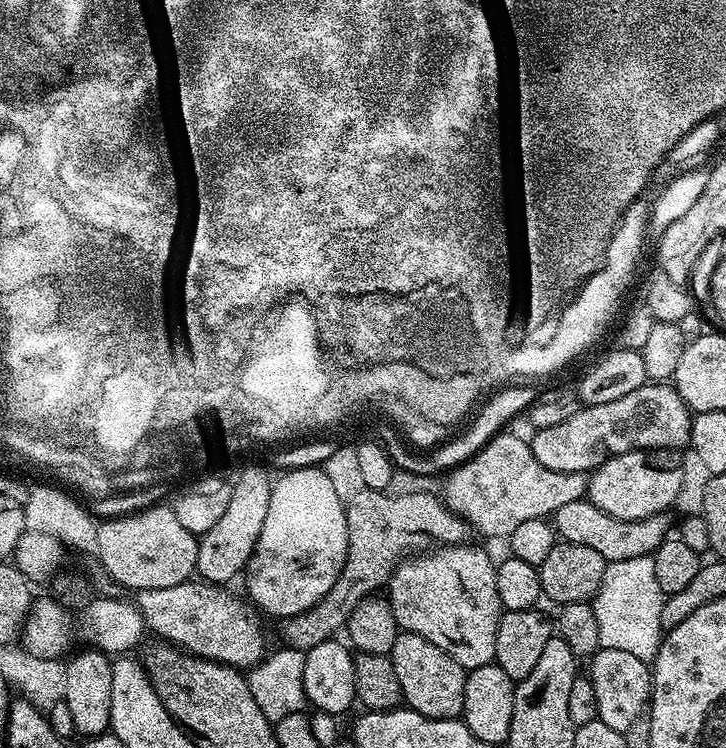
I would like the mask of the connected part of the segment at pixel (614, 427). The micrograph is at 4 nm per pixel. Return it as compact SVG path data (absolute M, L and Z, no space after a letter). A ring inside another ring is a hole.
M649 382L638 390L618 398L618 402L602 402L581 407L558 426L535 429L530 443L534 458L550 470L591 473L612 456L637 450L689 447L693 413L682 402L668 382Z

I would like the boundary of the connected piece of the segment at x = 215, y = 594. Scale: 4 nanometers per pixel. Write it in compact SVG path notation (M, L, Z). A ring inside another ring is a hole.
M191 580L179 583L178 586L154 587L137 589L134 594L136 608L143 616L145 627L166 641L204 660L214 660L216 663L228 664L232 667L246 670L262 662L266 648L266 632L261 619L261 613L243 597L228 592L221 585L209 584L207 581Z

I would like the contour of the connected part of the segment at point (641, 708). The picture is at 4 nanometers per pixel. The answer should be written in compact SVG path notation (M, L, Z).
M600 648L590 657L592 664L586 669L586 675L594 686L594 698L598 701L598 718L610 726L610 730L625 732L638 722L640 716L645 715L652 698L652 670L649 661L642 658L634 658L634 654L626 654L622 650L610 650L609 648Z

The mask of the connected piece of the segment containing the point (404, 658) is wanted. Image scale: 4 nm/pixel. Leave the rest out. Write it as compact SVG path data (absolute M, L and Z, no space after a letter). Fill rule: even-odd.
M401 631L397 635L391 653L394 662L394 674L402 685L404 704L426 718L454 720L463 717L464 699L466 698L466 678L468 672L446 654L438 650L434 642L426 642L422 634Z

